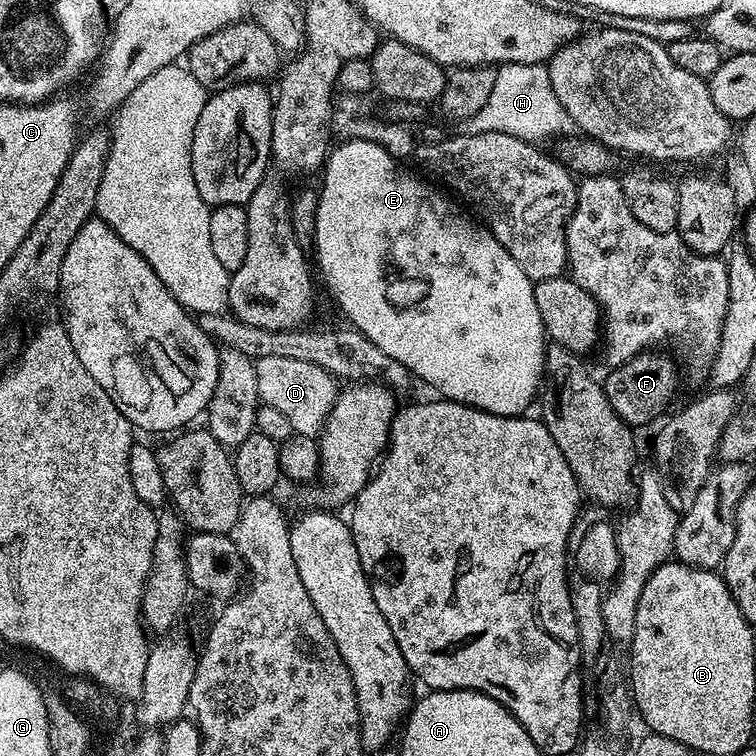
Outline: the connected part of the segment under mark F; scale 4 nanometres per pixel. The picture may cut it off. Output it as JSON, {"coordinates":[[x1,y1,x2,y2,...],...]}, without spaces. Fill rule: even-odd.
{"coordinates":[[660,350,639,352,625,364,615,365,611,371,608,377,603,377,602,383,606,398,610,398,610,406,614,406,618,418,622,418,629,426,637,426,636,424,648,424,651,420,659,421,665,415,664,407,671,402,672,395,676,392,676,364,670,357,663,356]]}

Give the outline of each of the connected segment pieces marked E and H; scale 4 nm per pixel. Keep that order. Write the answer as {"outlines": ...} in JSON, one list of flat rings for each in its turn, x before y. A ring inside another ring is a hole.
{"outlines":[[[355,138,345,139,345,144,340,144,331,149,327,160,324,161,322,169,322,177,324,176,324,188,319,189,320,201,318,202,318,210,316,211,316,238,314,241,314,249,316,248,316,260,314,256,314,264,320,267,320,272,324,275,324,284,332,291,332,296,336,299,336,304,342,311,348,315,347,322,353,329,362,333,370,342,378,346,384,354,388,354,390,358,394,358,396,362,400,362,402,366,411,373,418,381,425,380,430,387,433,388,433,393,439,394,445,400,452,400,456,404,465,404,471,408,477,408,483,412,489,412,495,416,523,416,529,410,528,407,532,404,532,399,537,399,538,393,542,388,542,381,544,379,544,354,546,351,546,333,544,331,544,323,542,322,542,314,538,314,538,302,534,302,534,282,526,274,526,270,522,270,522,266,518,266,518,262,514,262,514,258,510,258,510,254,506,249,500,245,498,238,494,238,492,231,484,227,483,223,477,222,467,211,459,212,446,197,440,192,435,192,428,184,423,184,416,176,411,176,408,172,403,172,402,169,396,168,398,164,397,157,394,157,384,149,384,145,375,144,370,140,357,140]],[[501,64,496,68,494,90,490,90,486,106,482,106,480,113,467,121,466,132,501,132,519,140,542,142,540,140,546,136,560,136,572,127,573,122,562,102,558,102,558,94,554,94,554,86,544,64]]]}

